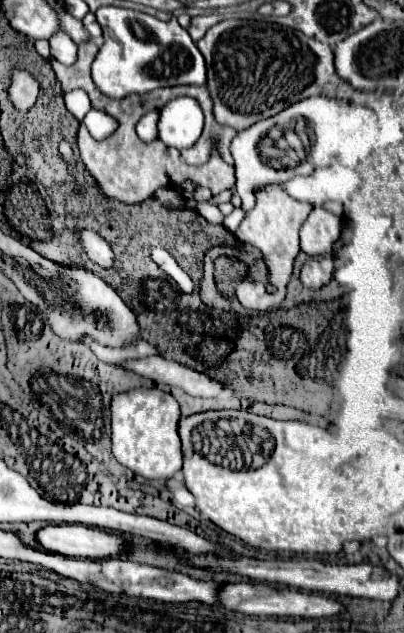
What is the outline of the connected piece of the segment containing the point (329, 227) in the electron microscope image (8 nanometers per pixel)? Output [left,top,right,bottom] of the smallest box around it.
[300,207,340,255]

